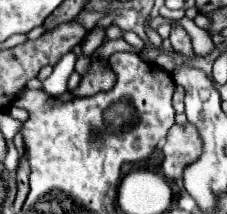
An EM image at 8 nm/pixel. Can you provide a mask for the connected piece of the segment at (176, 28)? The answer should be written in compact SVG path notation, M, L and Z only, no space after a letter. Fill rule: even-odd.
M176 22L176 24L172 24L170 44L172 44L174 52L178 52L178 54L188 54L188 56L192 56L192 54L194 54L194 52L192 52L192 40L190 40L188 32L186 32L178 22Z

